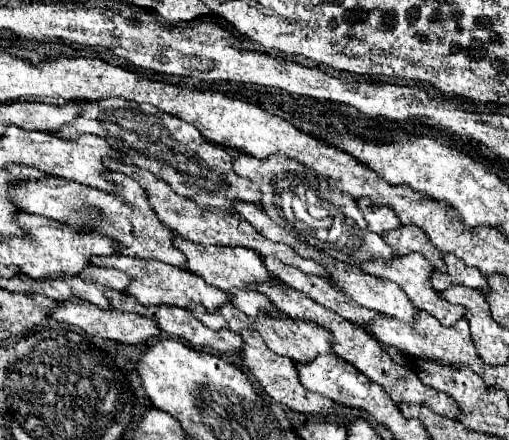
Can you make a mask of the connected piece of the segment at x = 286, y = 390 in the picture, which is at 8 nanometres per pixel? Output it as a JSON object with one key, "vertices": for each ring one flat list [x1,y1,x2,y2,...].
{"vertices":[[241,333,241,337,245,341,245,351,241,351,243,367,247,367,259,379,259,383,265,389,267,395,271,395,275,401,287,405,289,409,293,409,297,413,303,413,303,415,309,415,309,417,325,417,325,415,335,413,337,403,331,401,331,399,325,399,317,393,309,393,299,381,299,369,297,369,295,361,291,361,289,357,281,357,281,355,273,353,265,345,261,333]]}

